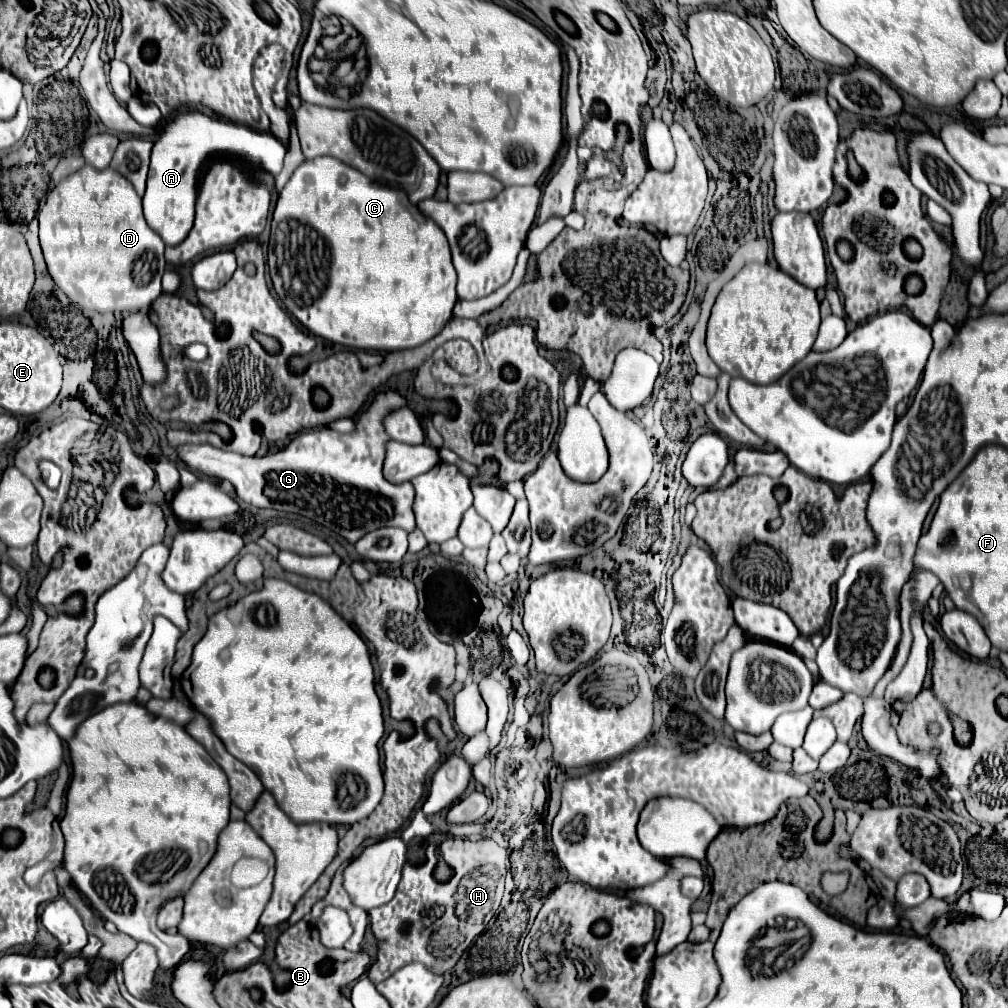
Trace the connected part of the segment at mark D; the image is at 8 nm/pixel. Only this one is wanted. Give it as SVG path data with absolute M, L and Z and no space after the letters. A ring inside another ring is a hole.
M84 165L80 171L72 173L64 181L60 181L48 195L46 203L40 207L40 245L44 251L44 259L48 265L48 273L54 283L78 305L108 313L108 311L140 311L148 309L154 299L162 295L160 279L164 275L164 241L158 233L154 233L144 215L142 215L142 199L114 169L94 169Z

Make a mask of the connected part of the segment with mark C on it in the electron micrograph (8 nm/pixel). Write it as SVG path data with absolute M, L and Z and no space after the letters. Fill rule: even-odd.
M318 157L318 159L306 159L300 167L296 167L296 171L292 173L290 181L284 185L284 189L280 191L278 195L278 203L276 203L276 209L274 209L274 219L271 221L271 234L269 241L269 248L267 253L267 265L269 273L272 279L273 289L277 296L282 300L282 303L286 305L286 309L314 335L330 341L330 343L340 343L340 345L346 345L346 347L352 347L352 349L366 349L366 351L396 351L396 349L412 349L412 347L370 347L370 345L424 345L426 341L430 341L436 333L438 333L438 327L444 327L450 319L452 319L452 309L454 309L454 303L456 303L456 271L452 267L452 257L450 257L450 247L448 247L448 239L444 235L444 231L426 215L420 213L420 209L416 205L412 205L406 197L406 193L398 187L388 187L388 185L378 185L374 183L372 179L368 179L364 173L358 173L358 169L334 159L334 157ZM290 219L296 219L304 225L312 225L320 237L325 241L325 245L332 251L332 259L330 259L330 265L327 270L328 285L324 289L324 293L318 297L318 301L314 301L312 305L306 305L304 307L298 307L294 305L292 299L286 297L286 291L283 287L283 280L277 274L277 257L274 252L274 246L276 245L276 229L279 226L280 221L290 221Z

